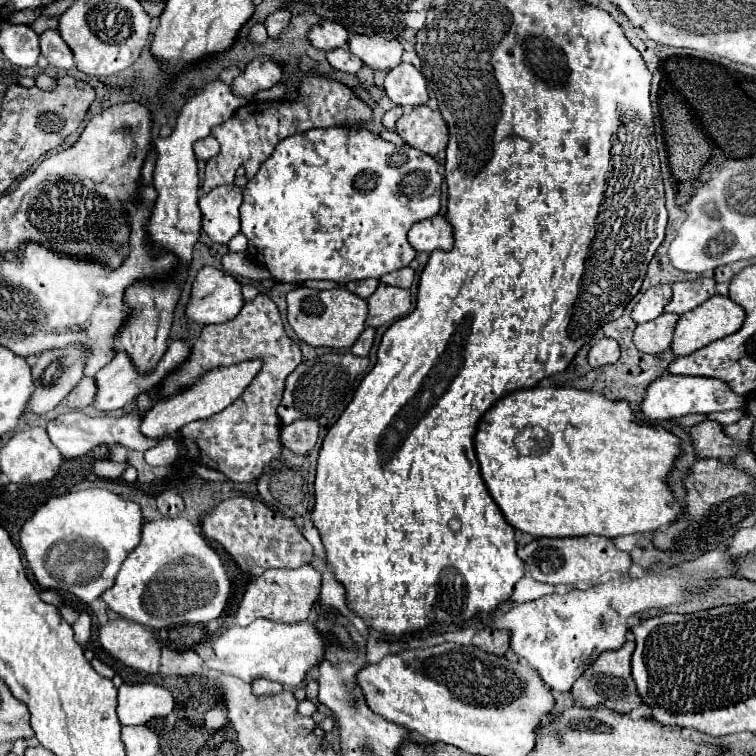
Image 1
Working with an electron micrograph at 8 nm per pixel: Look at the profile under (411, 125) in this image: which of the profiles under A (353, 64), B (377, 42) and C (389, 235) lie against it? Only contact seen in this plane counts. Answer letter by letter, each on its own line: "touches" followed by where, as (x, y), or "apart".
A: apart
B: apart
C: touches (420, 150)

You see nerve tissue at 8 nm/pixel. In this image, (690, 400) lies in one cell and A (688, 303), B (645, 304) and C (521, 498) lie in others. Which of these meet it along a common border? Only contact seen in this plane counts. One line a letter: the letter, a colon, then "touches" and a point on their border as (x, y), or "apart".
A: apart
B: apart
C: touches (648, 419)

